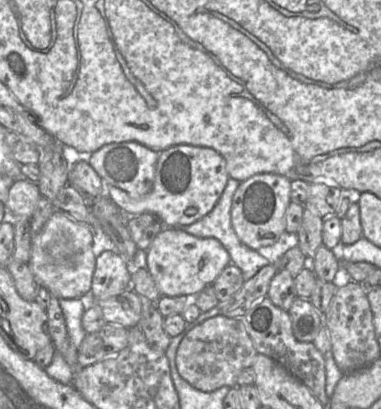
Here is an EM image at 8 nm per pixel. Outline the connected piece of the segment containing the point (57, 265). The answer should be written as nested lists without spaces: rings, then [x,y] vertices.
[[[54,211],[39,235],[33,238],[28,265],[39,285],[45,287],[51,295],[59,299],[79,299],[91,294],[96,265],[92,246],[93,231],[88,225],[79,223],[60,211]]]

